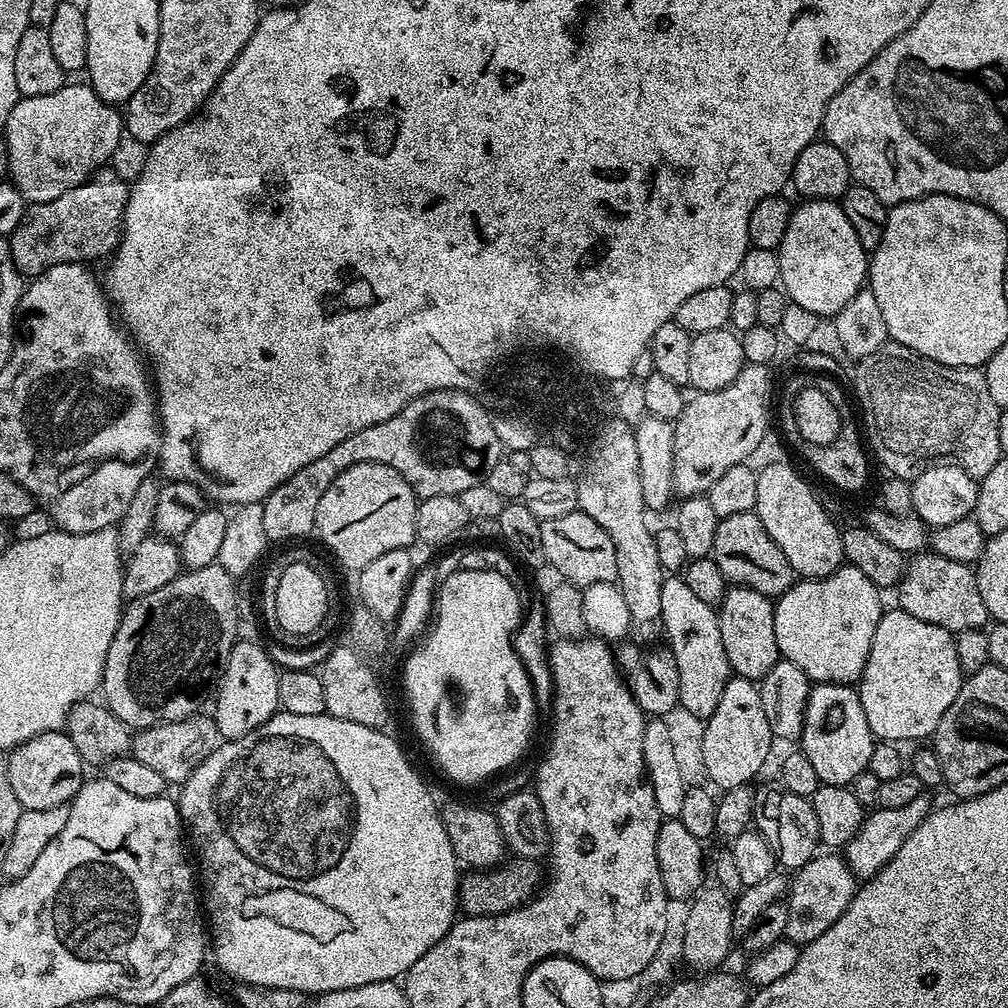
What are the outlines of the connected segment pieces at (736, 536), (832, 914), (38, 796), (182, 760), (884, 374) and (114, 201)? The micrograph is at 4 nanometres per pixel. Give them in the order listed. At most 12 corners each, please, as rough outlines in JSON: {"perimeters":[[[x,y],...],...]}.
{"perimeters":[[[755,511],[714,530],[711,557],[729,585],[779,598],[786,554]],[[847,860],[799,869],[784,935],[801,946],[842,918],[858,887]],[[67,731],[7,753],[21,809],[71,805],[86,765]],[[215,719],[155,724],[130,754],[183,785],[222,743]],[[883,346],[856,368],[871,455],[911,481],[1001,460],[980,368]],[[101,170],[31,205],[8,240],[21,277],[111,257],[130,184]]]}

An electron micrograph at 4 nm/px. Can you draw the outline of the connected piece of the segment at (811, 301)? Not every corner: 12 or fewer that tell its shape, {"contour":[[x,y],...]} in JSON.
{"contour":[[835,200],[793,207],[778,249],[791,303],[832,318],[869,253]]}

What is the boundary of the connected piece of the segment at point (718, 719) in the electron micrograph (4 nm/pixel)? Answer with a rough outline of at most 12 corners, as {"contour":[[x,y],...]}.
{"contour":[[733,675],[698,750],[720,790],[752,784],[774,745],[759,687]]}

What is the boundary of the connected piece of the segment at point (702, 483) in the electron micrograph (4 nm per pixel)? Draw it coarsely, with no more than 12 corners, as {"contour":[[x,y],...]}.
{"contour":[[769,365],[696,392],[674,422],[672,486],[702,496],[768,432]]}

